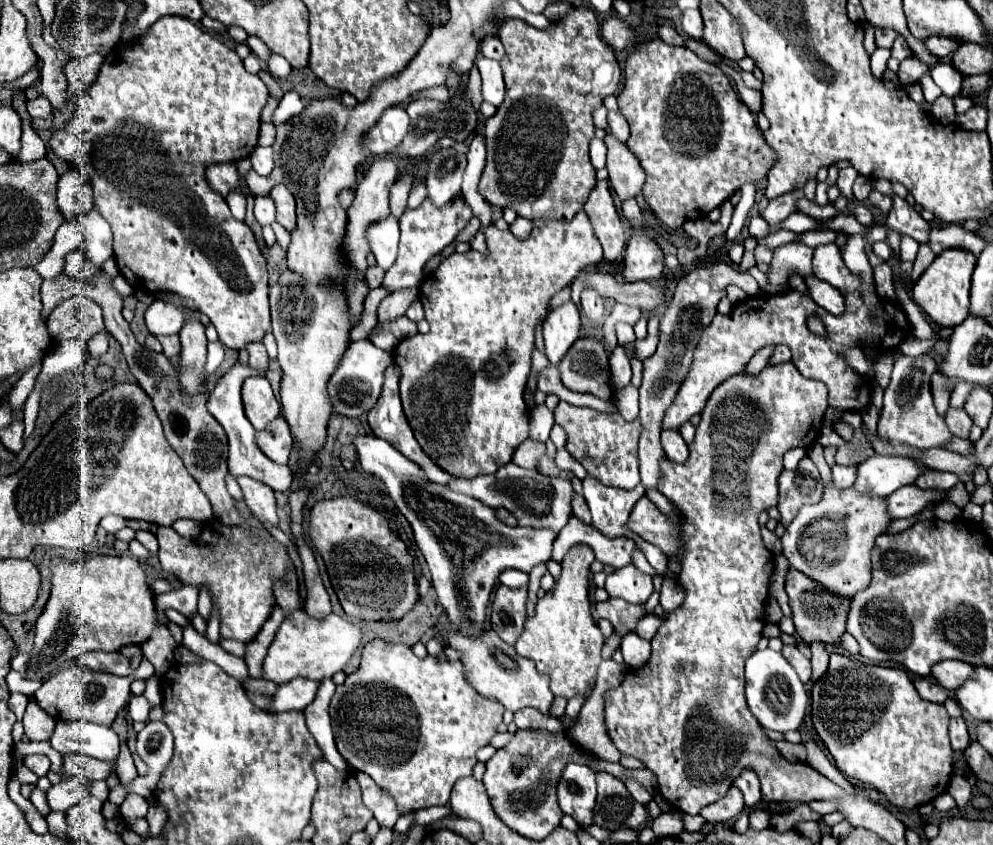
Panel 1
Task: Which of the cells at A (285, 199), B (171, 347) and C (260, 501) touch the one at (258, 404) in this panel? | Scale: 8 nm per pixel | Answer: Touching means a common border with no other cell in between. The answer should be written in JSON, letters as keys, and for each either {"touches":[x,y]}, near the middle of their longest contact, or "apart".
{"A":"apart","B":"apart","C":"apart"}

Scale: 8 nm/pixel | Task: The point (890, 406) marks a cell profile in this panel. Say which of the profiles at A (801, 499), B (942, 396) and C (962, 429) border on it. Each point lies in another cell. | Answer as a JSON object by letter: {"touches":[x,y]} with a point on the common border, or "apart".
{"A":"apart","B":{"touches":[933,398]},"C":{"touches":[948,427]}}

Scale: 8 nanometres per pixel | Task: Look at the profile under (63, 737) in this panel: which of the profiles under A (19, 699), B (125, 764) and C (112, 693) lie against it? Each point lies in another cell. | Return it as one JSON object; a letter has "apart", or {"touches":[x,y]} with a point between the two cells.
{"A":"apart","B":{"touches":[118,753]},"C":{"touches":[84,720]}}

